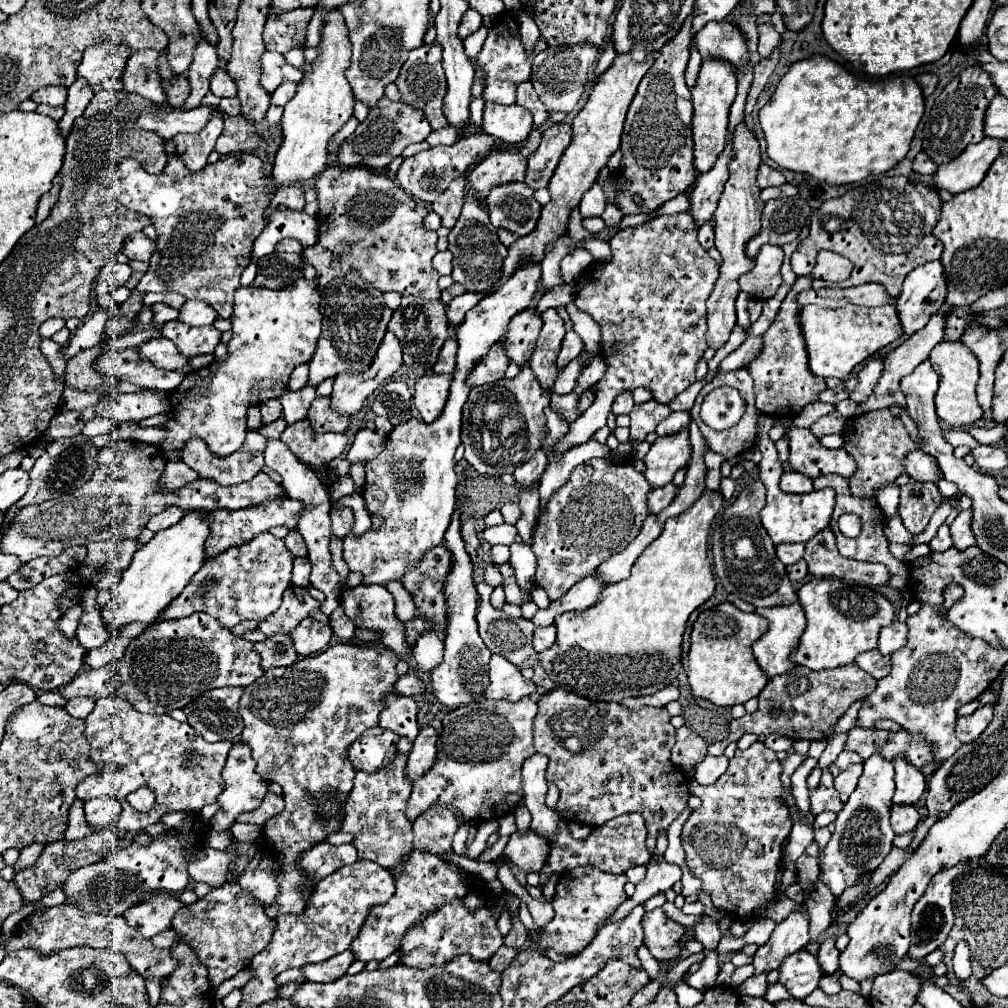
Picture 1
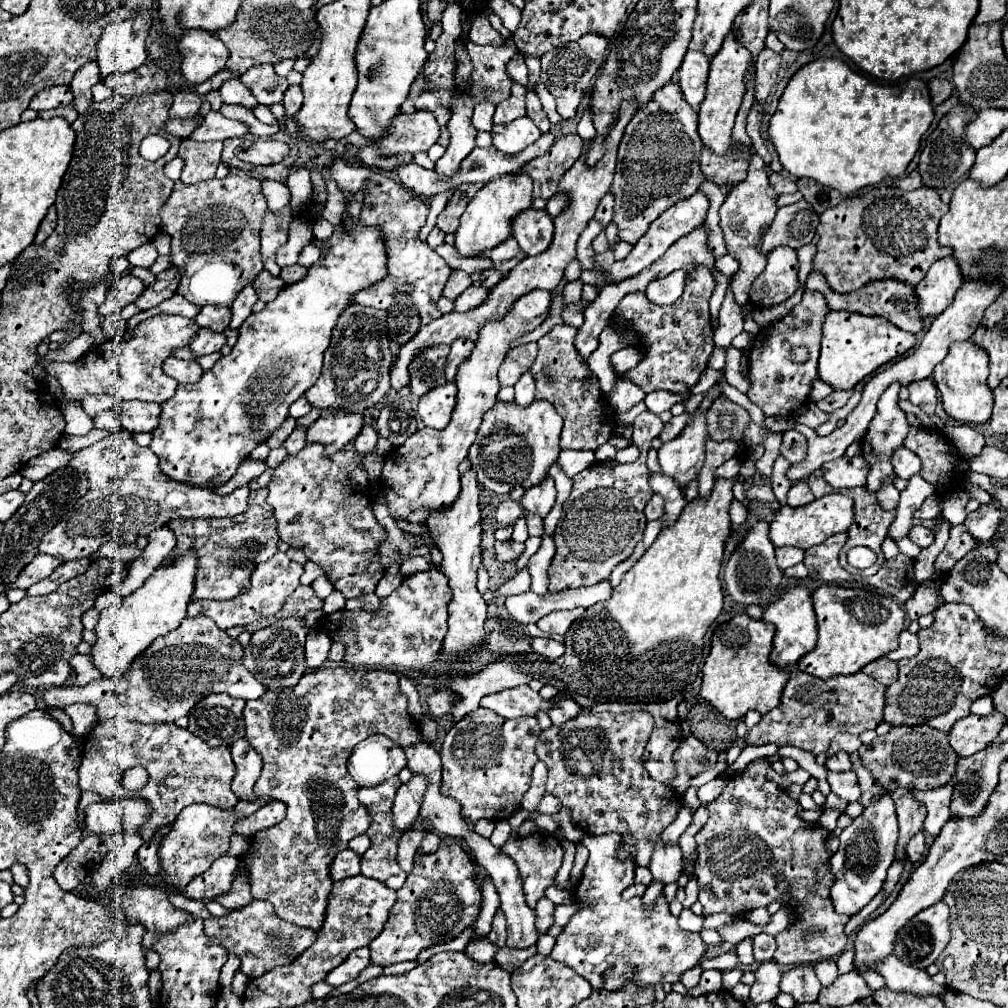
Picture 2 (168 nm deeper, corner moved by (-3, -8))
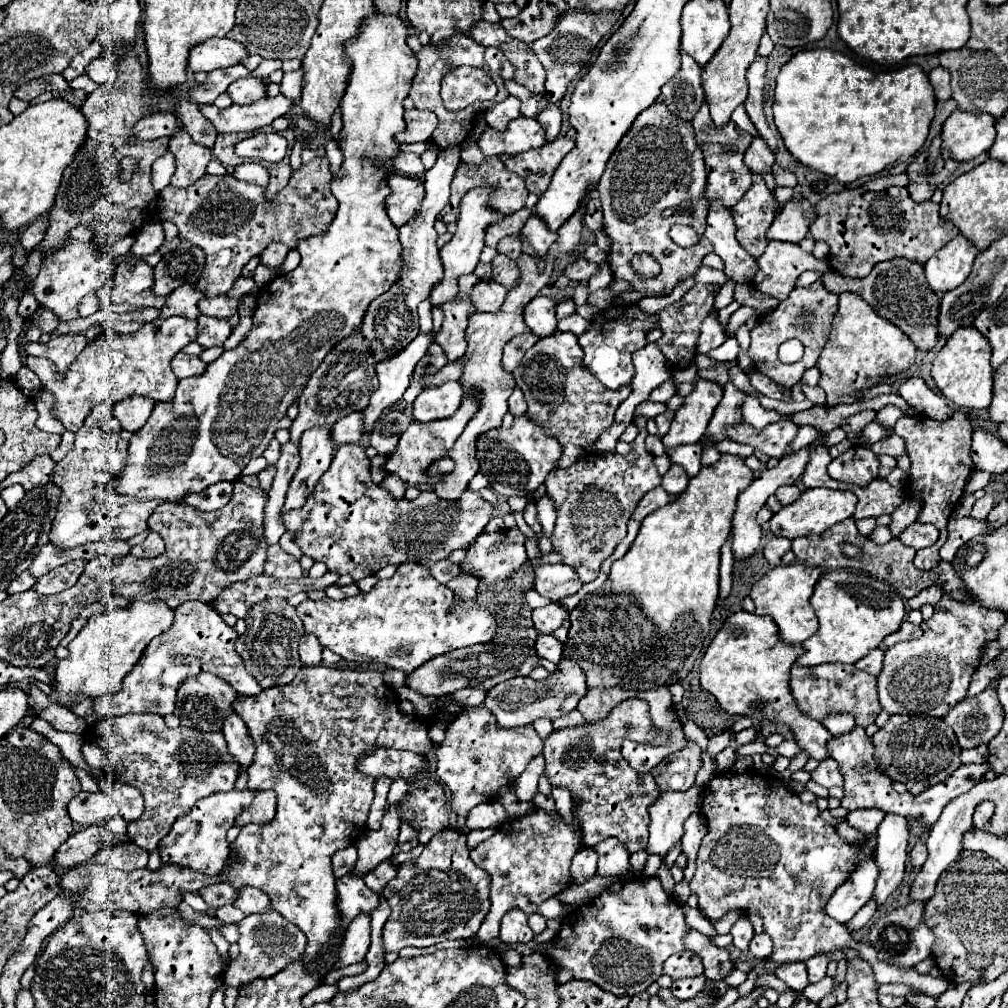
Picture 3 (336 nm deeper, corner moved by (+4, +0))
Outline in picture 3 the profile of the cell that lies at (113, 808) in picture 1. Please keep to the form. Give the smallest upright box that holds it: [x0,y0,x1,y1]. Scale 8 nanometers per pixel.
[68,791,118,827]

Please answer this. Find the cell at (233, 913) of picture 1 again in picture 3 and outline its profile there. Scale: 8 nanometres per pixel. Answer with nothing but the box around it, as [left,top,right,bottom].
[224,909,306,987]

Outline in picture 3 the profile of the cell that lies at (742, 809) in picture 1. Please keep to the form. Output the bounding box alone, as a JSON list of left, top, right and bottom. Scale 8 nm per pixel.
[690,771,876,963]

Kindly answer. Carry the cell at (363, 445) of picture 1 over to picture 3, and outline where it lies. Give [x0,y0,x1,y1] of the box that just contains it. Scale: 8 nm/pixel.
[332,411,364,445]

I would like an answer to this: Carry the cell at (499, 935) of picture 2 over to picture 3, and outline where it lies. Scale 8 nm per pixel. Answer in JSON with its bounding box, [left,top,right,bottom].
[470,809,580,945]

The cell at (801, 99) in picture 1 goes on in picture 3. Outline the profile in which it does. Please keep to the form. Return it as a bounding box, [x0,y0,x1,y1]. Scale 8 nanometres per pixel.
[772,49,936,183]

